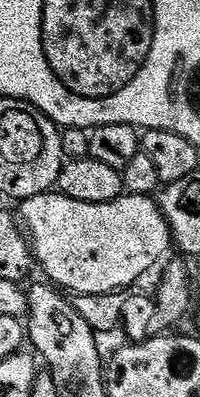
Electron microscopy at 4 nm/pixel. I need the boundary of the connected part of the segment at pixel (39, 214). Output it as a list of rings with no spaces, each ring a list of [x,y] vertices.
[[[50,191],[28,197],[26,201],[20,202],[19,208],[19,217],[27,230],[39,269],[50,277],[46,278],[54,286],[73,295],[103,295],[125,291],[128,285],[135,284],[144,273],[151,272],[157,264],[160,266],[166,260],[165,252],[174,244],[173,232],[169,229],[161,206],[153,197],[126,195],[111,203],[79,203],[79,199]]]

